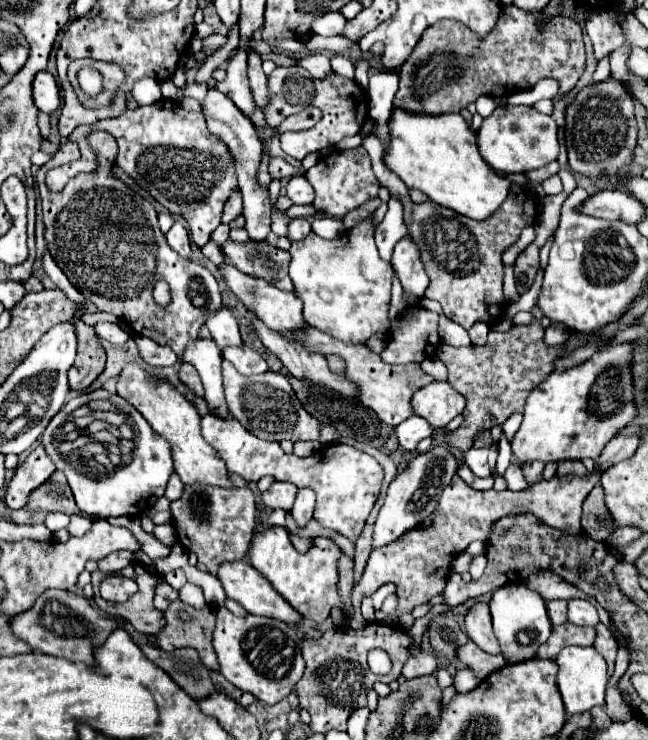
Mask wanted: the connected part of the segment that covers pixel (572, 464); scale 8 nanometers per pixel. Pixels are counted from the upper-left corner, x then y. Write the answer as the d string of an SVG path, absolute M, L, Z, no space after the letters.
M570 460L570 462L560 462L558 464L558 474L588 474L588 470L584 468L584 464L580 460Z

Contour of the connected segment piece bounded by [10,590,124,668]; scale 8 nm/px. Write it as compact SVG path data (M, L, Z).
M48 590L48 592L44 592L36 600L32 610L12 616L10 626L12 626L14 634L20 640L26 640L36 652L44 652L44 654L50 654L50 656L80 662L88 668L96 666L94 648L102 646L106 642L106 638L116 628L124 628L124 624L120 620L106 618L106 616L98 614L98 608L92 606L88 602L88 598L84 598L80 594L74 594L74 592L66 592L66 590Z

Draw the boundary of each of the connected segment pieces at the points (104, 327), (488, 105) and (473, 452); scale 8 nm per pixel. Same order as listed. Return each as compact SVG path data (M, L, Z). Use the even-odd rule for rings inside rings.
M100 322L100 324L96 324L94 328L96 328L96 334L98 334L100 338L104 338L104 340L108 340L108 342L112 342L112 344L124 344L124 342L130 338L130 336L128 336L120 326L116 326L116 324Z
M482 96L476 100L476 112L482 116L482 118L488 118L496 108L496 102L490 98L490 96Z
M470 448L462 454L462 462L476 474L482 478L490 476L488 470L488 448Z

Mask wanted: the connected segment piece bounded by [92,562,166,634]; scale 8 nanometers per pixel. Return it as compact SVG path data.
M132 562L130 566L126 566L120 572L120 576L128 576L138 584L138 592L124 604L104 600L98 592L98 586L100 586L102 578L106 578L106 574L102 570L92 572L94 600L96 600L98 608L110 616L120 616L120 618L128 620L140 634L158 634L162 630L162 626L166 624L166 620L164 620L164 614L152 606L156 576L150 574L148 570L144 570L138 562Z

